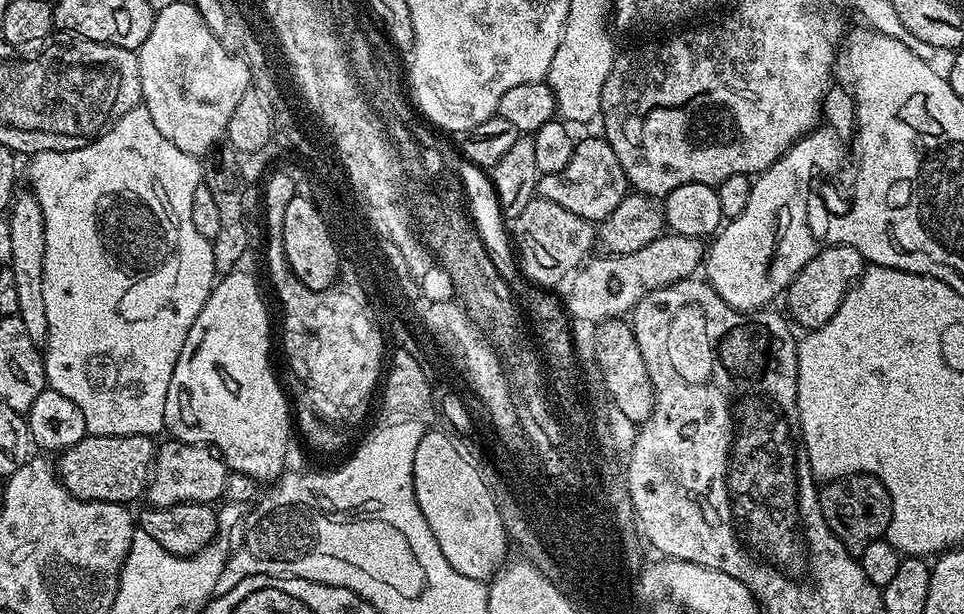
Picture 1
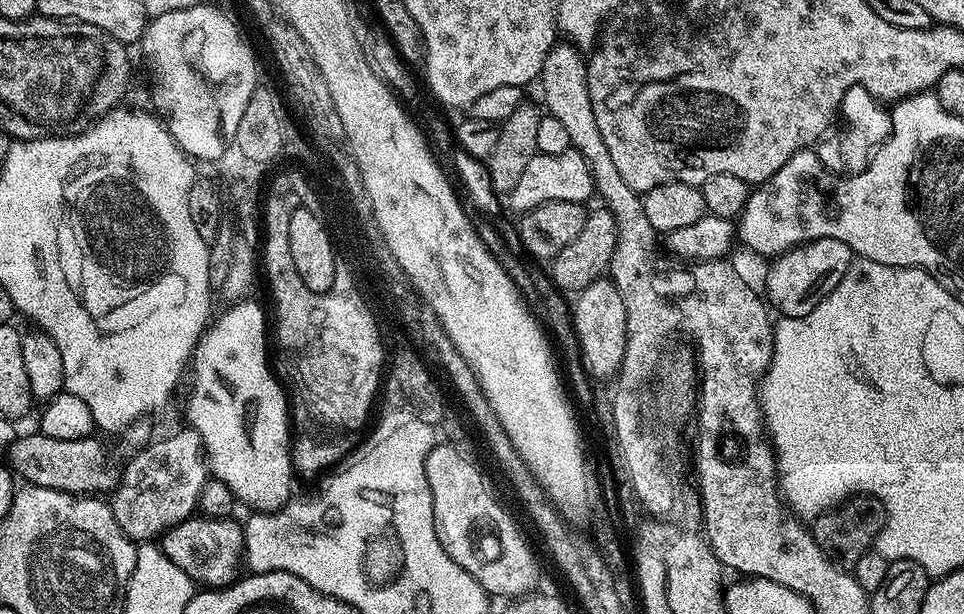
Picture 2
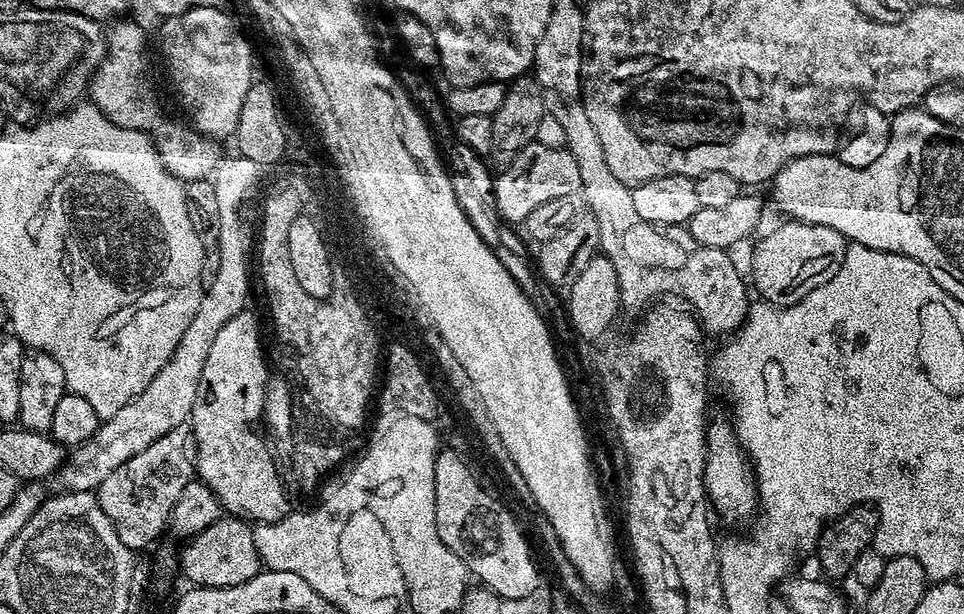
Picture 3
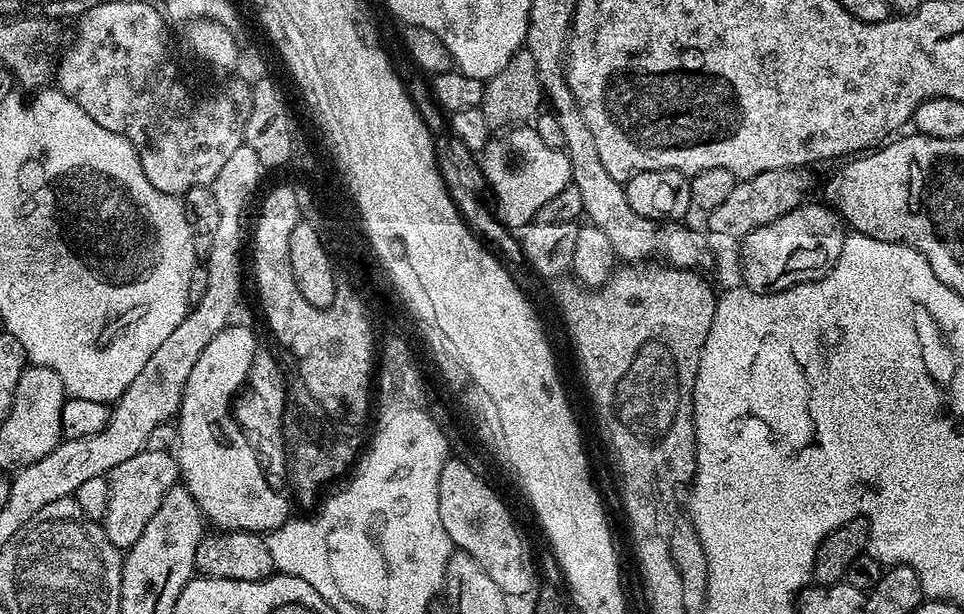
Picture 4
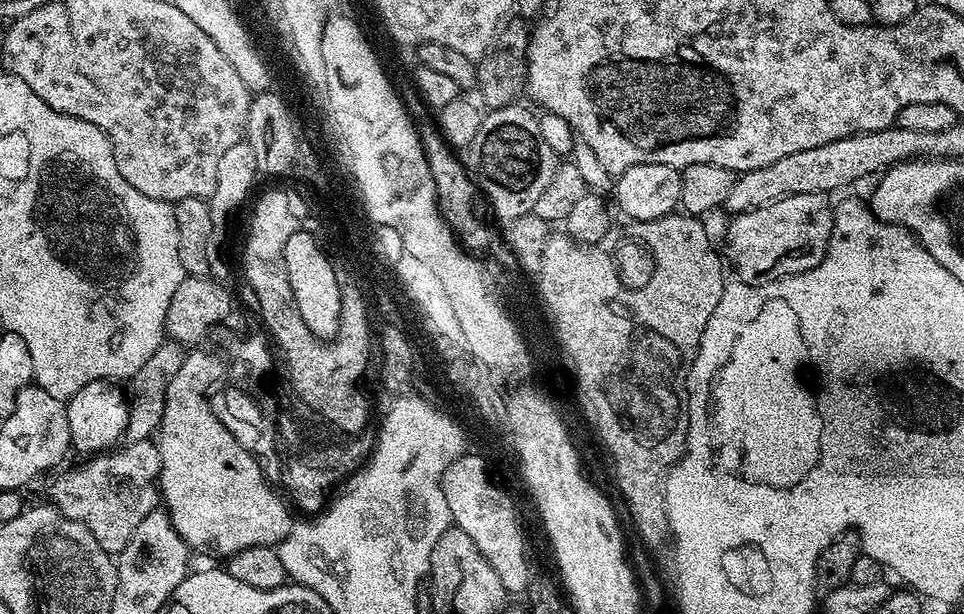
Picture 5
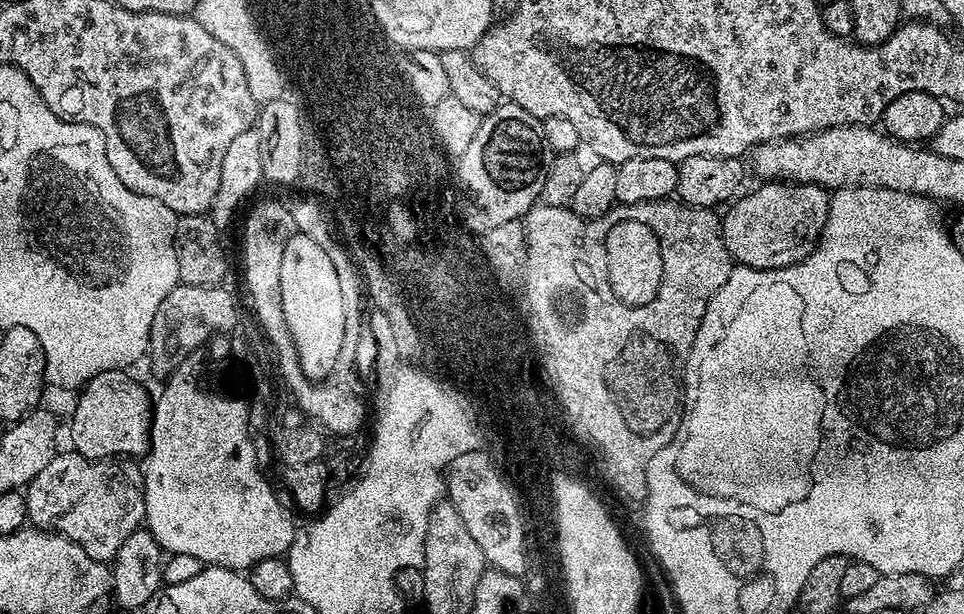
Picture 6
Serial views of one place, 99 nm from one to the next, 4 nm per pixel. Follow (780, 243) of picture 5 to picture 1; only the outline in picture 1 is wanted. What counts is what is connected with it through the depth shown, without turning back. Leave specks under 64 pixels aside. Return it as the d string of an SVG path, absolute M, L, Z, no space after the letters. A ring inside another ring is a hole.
M845 244L827 245L814 258L810 258L810 262L806 262L806 266L802 266L802 270L792 280L791 286L786 289L789 312L787 312L787 315L797 325L800 323L804 330L821 328L823 324L830 322L830 318L834 318L842 298L860 279L865 267L864 256L858 254L858 250L854 250L854 246L846 246Z

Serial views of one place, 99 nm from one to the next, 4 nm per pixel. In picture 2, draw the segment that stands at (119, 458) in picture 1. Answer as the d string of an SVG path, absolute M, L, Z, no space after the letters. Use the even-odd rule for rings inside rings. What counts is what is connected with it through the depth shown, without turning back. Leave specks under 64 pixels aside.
M39 432L23 436L13 441L8 451L8 458L15 475L25 483L72 495L91 496L103 495L102 492L111 493L118 485L121 467L97 439L99 437L58 439Z

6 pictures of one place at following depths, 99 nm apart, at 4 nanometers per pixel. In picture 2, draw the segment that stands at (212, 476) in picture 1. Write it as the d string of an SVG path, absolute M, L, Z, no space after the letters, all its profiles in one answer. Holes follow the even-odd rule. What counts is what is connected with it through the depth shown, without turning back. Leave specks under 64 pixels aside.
M184 426L181 432L176 432L173 436L146 445L128 465L123 465L119 483L110 496L114 518L118 526L122 526L122 530L134 542L155 541L169 528L188 519L197 511L204 482L209 479L209 476L202 438L191 426Z

